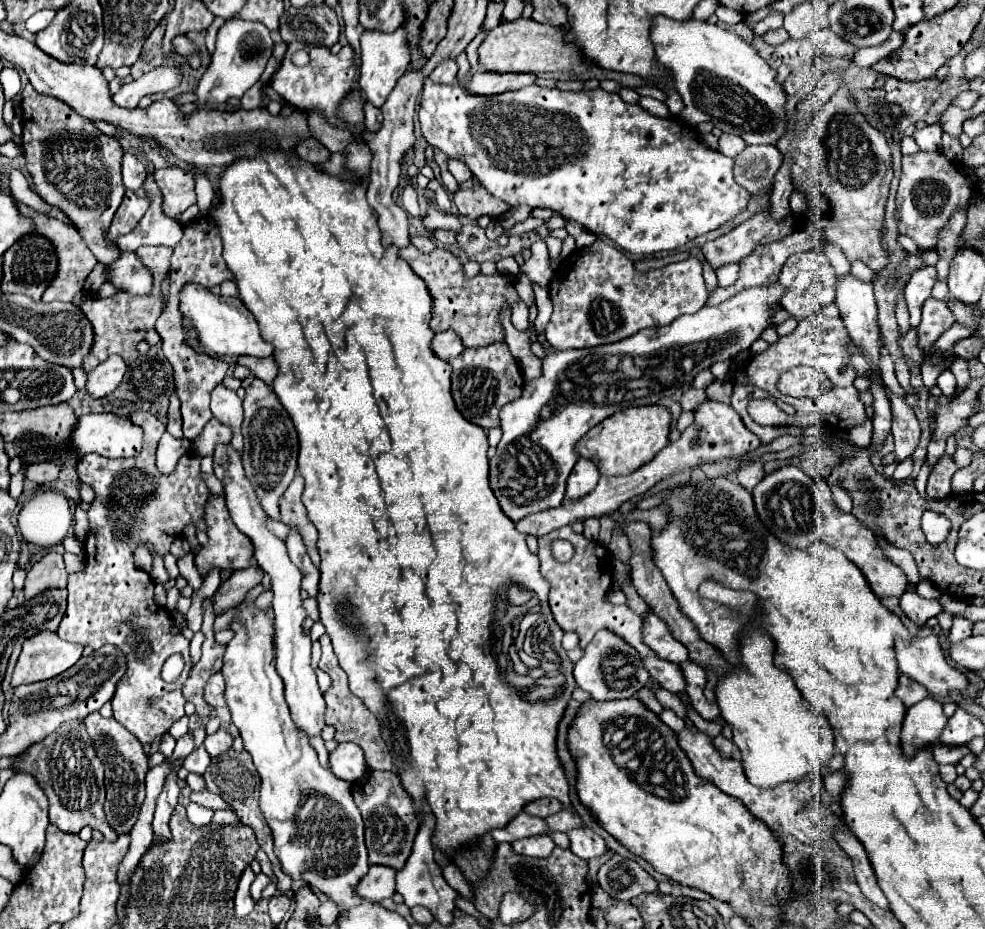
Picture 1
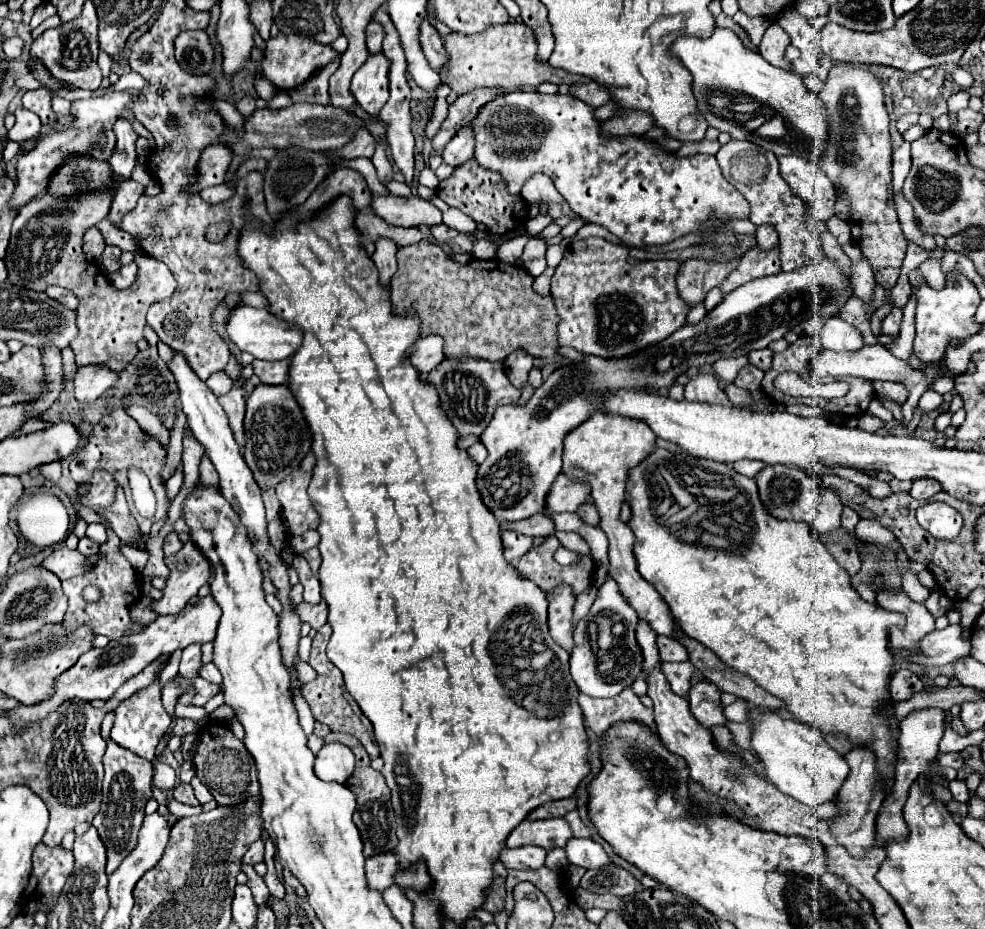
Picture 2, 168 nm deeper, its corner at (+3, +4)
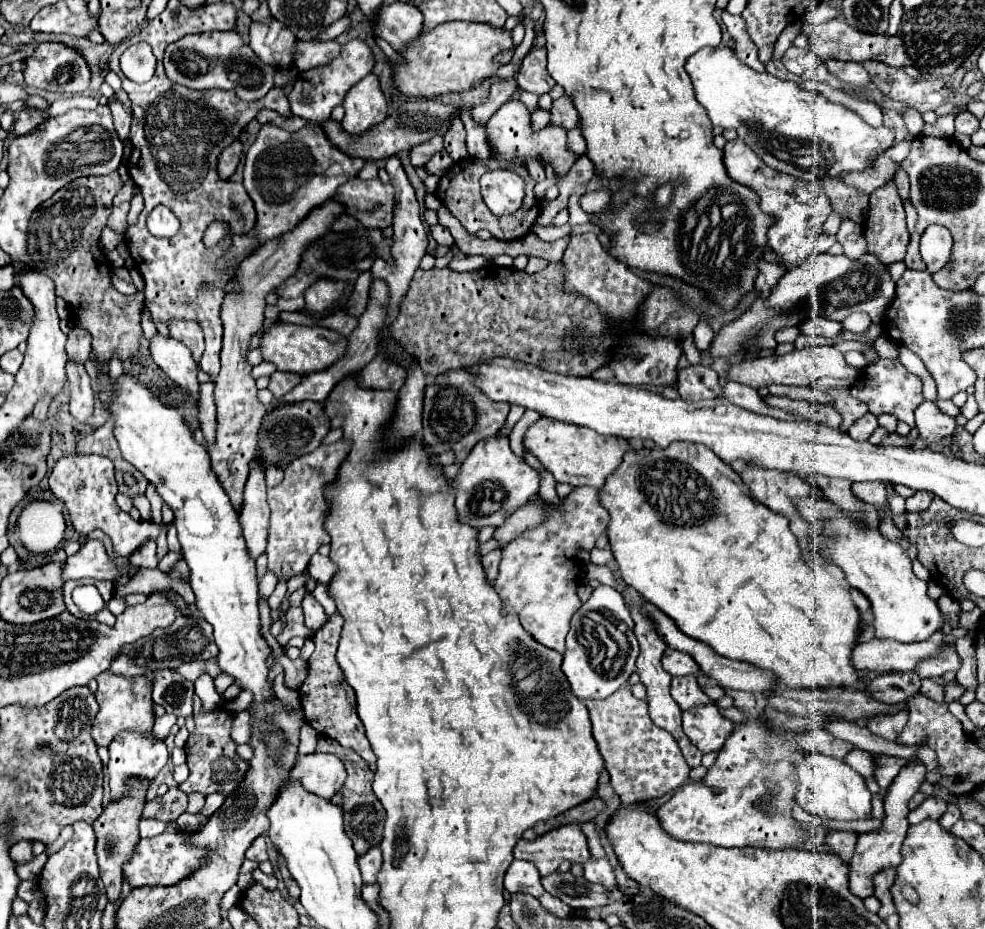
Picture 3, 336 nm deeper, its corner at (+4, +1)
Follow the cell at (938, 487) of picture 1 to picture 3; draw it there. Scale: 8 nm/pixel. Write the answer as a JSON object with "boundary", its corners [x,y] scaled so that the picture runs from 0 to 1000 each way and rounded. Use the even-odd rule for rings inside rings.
{"boundary":[[[930,529],[926,535],[922,535],[922,544],[920,544],[920,550],[926,550],[926,552],[932,552],[932,550],[938,550],[944,539],[948,537],[948,533],[944,529]]]}

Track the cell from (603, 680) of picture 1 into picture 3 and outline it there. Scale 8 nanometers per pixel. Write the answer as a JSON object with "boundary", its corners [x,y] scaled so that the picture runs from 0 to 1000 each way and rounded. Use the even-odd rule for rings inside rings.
{"boundary":[[[617,630],[605,632],[601,643],[583,660],[581,675],[575,686],[571,722],[587,752],[615,752],[627,744],[646,722],[646,707],[650,699],[642,675],[644,668],[631,638]],[[617,675],[619,681],[615,681]]]}

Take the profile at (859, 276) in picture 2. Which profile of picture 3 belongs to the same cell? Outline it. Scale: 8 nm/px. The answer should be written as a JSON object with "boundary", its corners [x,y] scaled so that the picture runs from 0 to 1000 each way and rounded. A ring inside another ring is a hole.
{"boundary":[[[855,238],[853,249],[849,251],[851,262],[857,266],[857,274],[863,279],[873,279],[881,272],[879,257],[877,257],[877,244],[869,238]]]}

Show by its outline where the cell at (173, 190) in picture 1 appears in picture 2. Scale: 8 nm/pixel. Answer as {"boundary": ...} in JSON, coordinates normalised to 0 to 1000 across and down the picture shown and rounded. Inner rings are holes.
{"boundary":[[[220,151],[216,157],[208,159],[202,172],[202,192],[200,198],[194,200],[194,205],[206,205],[212,200],[226,198],[235,170],[237,164],[232,161],[232,155],[228,155],[228,151]]]}

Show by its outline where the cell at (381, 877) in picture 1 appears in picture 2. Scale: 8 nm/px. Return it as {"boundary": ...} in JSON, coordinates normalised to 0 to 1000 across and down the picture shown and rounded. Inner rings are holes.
{"boundary":[[[397,917],[383,919],[371,928],[371,939],[375,954],[389,960],[395,952],[399,952],[399,943],[403,939],[403,924]]]}

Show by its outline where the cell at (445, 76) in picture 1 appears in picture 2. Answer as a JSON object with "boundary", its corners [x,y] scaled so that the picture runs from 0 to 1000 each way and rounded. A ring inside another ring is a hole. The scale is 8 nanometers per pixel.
{"boundary":[[[434,19],[425,28],[425,47],[427,47],[427,54],[440,75],[444,75],[444,73],[448,73],[448,69],[452,69],[452,54],[448,47],[448,39],[436,26]]]}

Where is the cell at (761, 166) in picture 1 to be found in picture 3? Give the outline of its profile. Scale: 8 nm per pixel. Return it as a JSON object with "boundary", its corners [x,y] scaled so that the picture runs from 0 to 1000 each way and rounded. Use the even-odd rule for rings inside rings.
{"boundary":[[[753,150],[739,152],[735,158],[735,180],[739,191],[747,197],[763,203],[770,210],[772,227],[786,234],[786,240],[780,244],[780,264],[790,274],[790,283],[796,290],[812,285],[820,274],[826,272],[828,255],[835,251],[835,242],[845,227],[845,221],[839,212],[835,197],[816,195],[804,188],[782,182]]]}

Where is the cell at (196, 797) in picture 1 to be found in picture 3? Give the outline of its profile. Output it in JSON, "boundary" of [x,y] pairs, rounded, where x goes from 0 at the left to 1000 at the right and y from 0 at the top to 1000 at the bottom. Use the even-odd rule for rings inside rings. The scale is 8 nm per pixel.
{"boundary":[[[177,847],[177,849],[171,849],[169,856],[158,858],[156,862],[150,862],[144,877],[171,886],[171,884],[179,884],[185,875],[189,875],[189,869],[191,869],[191,856],[181,847]]]}

